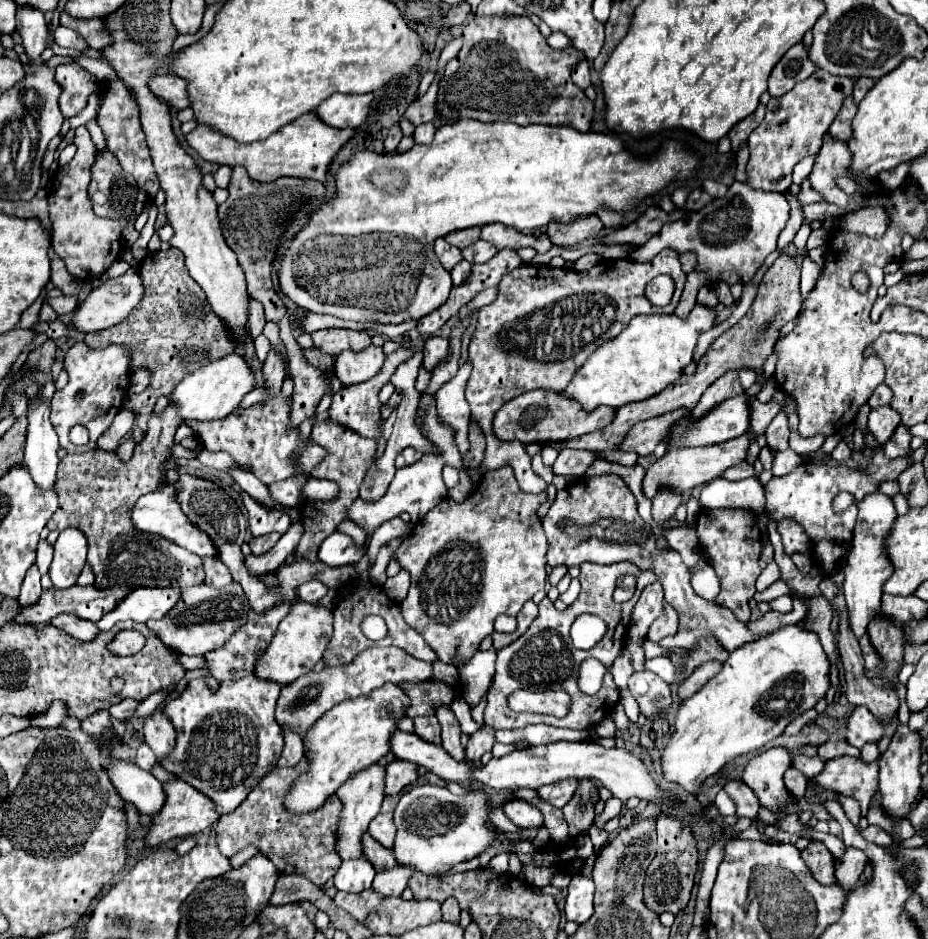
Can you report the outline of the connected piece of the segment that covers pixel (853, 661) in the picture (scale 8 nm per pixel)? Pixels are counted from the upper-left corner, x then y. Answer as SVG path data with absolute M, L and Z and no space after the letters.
M842 594L834 596L830 600L832 608L838 610L838 650L840 650L840 656L842 656L842 664L844 664L844 682L846 682L846 698L852 706L866 706L878 720L882 720L884 724L884 734L882 738L878 740L878 750L880 754L886 752L896 728L898 728L898 708L900 708L900 700L898 696L892 692L892 688L880 688L880 686L874 686L866 676L864 676L864 664L862 664L862 652L860 652L860 646L858 646L858 640L854 636L854 632L850 632L850 624L848 624L848 608L846 608L846 600Z

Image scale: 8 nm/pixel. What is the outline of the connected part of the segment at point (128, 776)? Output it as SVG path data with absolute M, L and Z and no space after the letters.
M112 760L106 766L106 774L118 790L118 794L126 802L134 804L140 812L154 816L154 812L162 808L166 798L162 792L162 784L150 772L126 760Z

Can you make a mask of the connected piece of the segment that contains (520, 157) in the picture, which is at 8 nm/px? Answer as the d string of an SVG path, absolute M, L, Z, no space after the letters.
M460 118L454 122L446 122L442 124L436 132L434 132L434 140L430 142L430 146L426 144L414 144L410 150L398 154L378 154L372 150L356 150L346 164L342 164L334 176L334 184L336 184L336 196L326 200L324 204L320 204L318 208L314 208L310 212L310 220L308 224L294 234L290 246L284 250L282 262L280 262L280 270L278 270L278 278L280 278L280 290L282 294L286 294L296 306L314 312L314 314L330 314L342 320L356 320L356 322L384 322L384 324L400 324L400 322L408 322L408 320L420 320L426 314L434 312L436 308L440 308L450 294L452 288L452 278L450 272L446 272L436 254L434 254L434 240L436 238L444 238L446 234L454 232L454 230L464 230L464 228L472 228L472 226L484 226L484 224L492 224L492 222L500 222L518 230L526 230L526 228L540 228L546 226L550 220L574 220L578 216L588 216L594 214L600 206L608 206L610 210L616 212L624 212L634 208L636 204L640 204L646 196L652 196L660 190L664 190L672 180L688 180L694 176L696 172L696 154L692 154L690 150L684 148L682 142L676 140L666 140L662 150L658 154L654 154L652 158L636 158L632 156L626 148L624 142L616 136L616 134L596 134L596 132L576 132L574 128L562 128L562 126L518 126L518 124L510 124L510 122L478 122L472 118Z

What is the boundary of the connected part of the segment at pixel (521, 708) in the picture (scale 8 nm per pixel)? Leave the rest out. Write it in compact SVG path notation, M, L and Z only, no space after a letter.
M516 690L508 696L508 706L518 713L530 711L564 718L570 710L570 694L564 690L546 690L546 692Z

